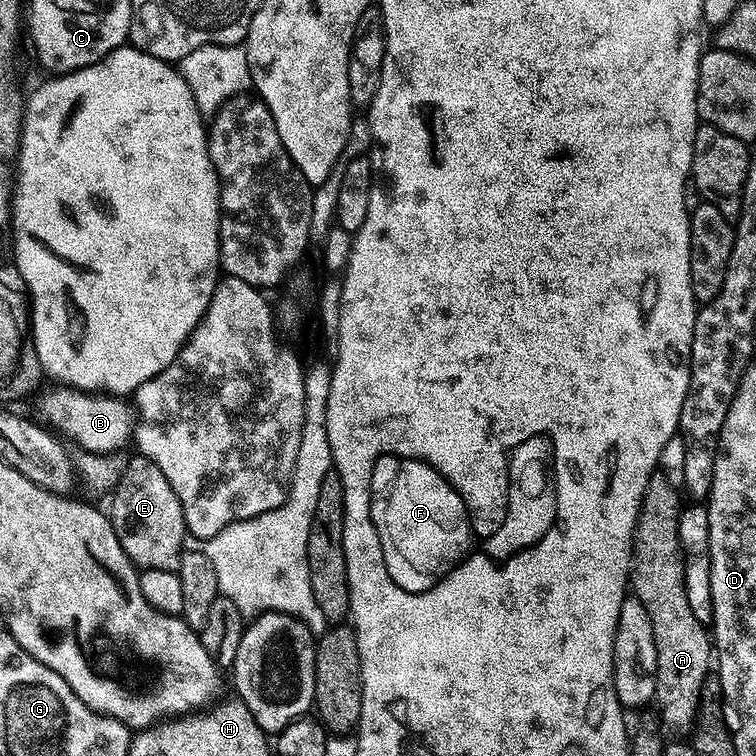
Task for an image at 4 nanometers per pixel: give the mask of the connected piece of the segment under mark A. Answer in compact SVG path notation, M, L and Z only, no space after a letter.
M653 472L636 519L636 532L632 536L630 588L642 602L642 606L646 606L646 614L650 614L650 626L654 626L654 646L658 650L654 704L658 715L667 727L669 724L672 728L688 730L695 725L696 711L700 708L700 691L706 682L706 674L714 664L714 644L710 639L709 629L702 622L698 622L698 618L694 618L690 601L686 599L684 552L680 548L678 538L678 518L682 507L679 495L681 496L681 493L677 485L671 484L663 472Z

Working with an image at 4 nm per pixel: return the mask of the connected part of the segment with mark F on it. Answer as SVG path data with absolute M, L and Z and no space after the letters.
M411 455L380 456L372 471L372 497L370 498L370 514L374 526L383 529L378 534L378 542L382 542L382 550L387 557L390 578L398 582L416 580L415 591L428 592L435 584L440 583L451 568L452 560L452 532L467 533L470 528L468 507L462 498L452 488L452 483L438 470L425 464L423 459L413 458Z

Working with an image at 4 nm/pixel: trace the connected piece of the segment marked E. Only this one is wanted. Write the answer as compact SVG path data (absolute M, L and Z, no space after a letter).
M139 454L130 455L119 469L120 481L112 492L110 519L113 530L118 534L122 550L131 558L137 569L180 571L180 553L185 551L184 515L182 502L174 494L174 486L166 482L166 474L150 462L150 458Z

